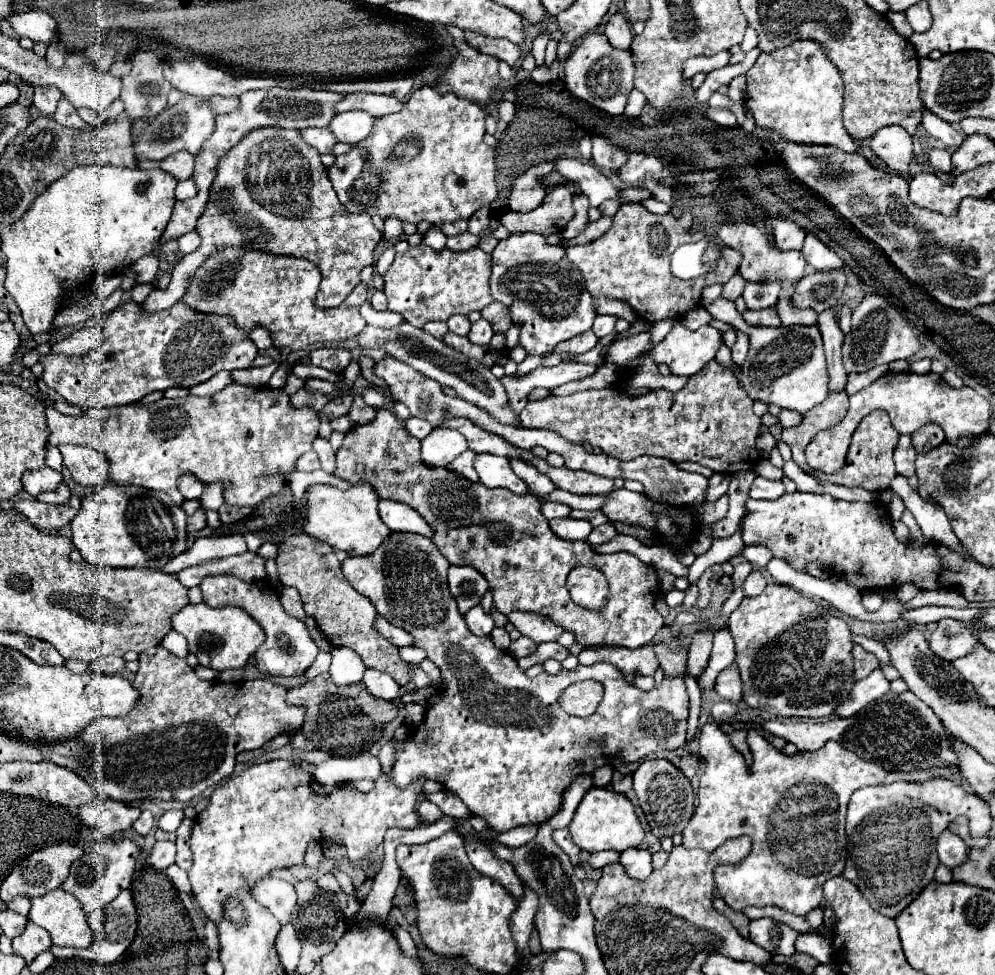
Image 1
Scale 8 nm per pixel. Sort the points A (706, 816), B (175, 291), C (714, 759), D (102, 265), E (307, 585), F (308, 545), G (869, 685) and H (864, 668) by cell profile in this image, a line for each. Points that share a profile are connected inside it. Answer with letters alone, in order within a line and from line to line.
A C
B
D
E F
G
H

